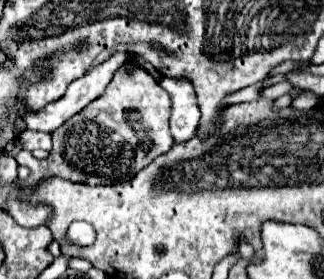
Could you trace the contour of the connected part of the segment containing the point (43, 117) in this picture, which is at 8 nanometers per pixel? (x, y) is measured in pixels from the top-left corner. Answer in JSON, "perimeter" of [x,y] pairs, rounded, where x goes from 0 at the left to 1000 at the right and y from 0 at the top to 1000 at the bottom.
{"perimeter":[[[358,186],[358,194],[346,194],[333,215],[321,215],[321,222],[302,229],[296,244],[284,244],[272,265],[259,265],[259,272],[241,280],[241,287],[228,287],[228,294],[210,308],[204,337],[198,337],[185,358],[173,358],[173,366],[160,366],[160,373],[148,373],[148,380],[136,380],[136,387],[123,387],[123,394],[99,394],[99,387],[86,387],[86,380],[74,373],[68,351],[49,351],[49,401],[80,430],[80,444],[86,444],[93,466],[167,473],[198,430],[216,430],[216,423],[222,423],[228,409],[241,409],[265,373],[278,373],[284,358],[296,358],[296,351],[321,330],[321,315],[333,308],[333,294],[340,294],[346,272],[352,272],[352,251],[370,237],[370,222],[389,222],[389,208],[395,208],[389,186]]]}

